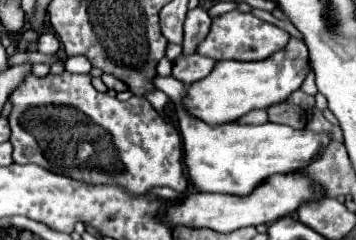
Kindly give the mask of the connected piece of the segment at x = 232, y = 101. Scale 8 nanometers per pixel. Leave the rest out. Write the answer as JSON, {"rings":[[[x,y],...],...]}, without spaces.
{"rings":[[[291,38],[283,50],[271,54],[271,58],[265,58],[265,60],[257,60],[257,62],[221,60],[217,62],[215,70],[207,78],[191,84],[189,96],[185,98],[185,108],[195,118],[203,120],[209,126],[235,122],[251,110],[285,102],[295,90],[301,88],[307,74],[309,74],[307,46],[299,38]]]}

